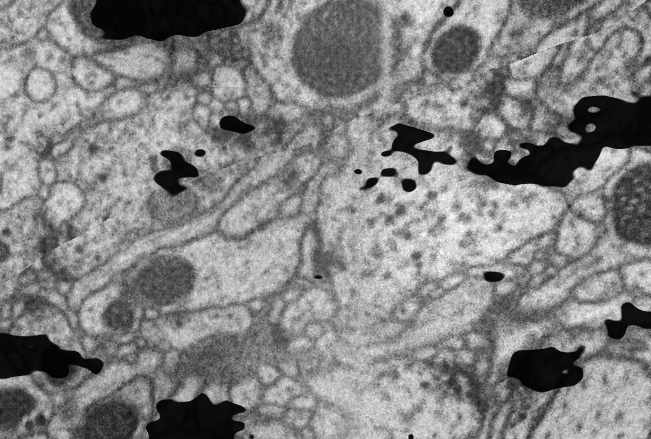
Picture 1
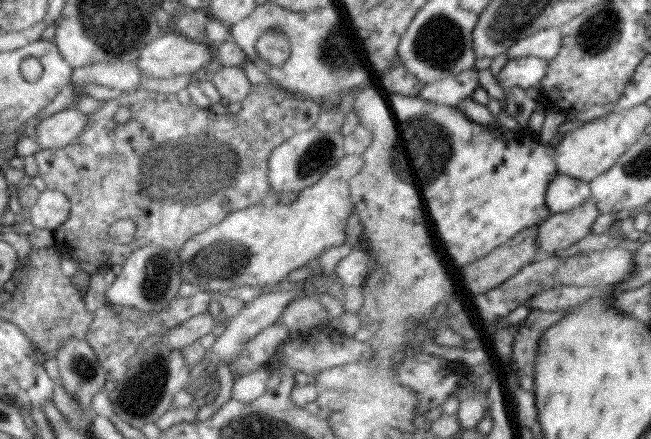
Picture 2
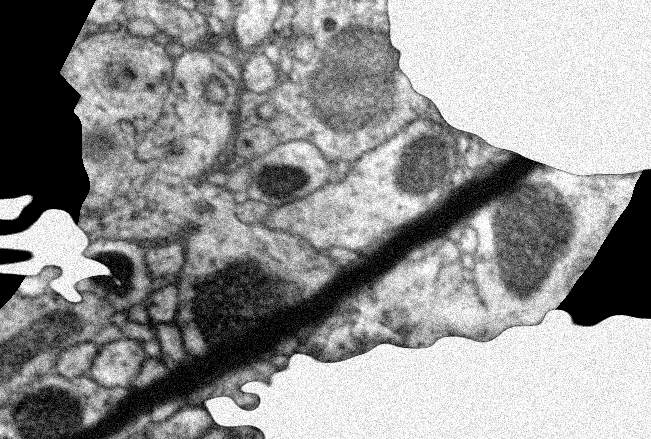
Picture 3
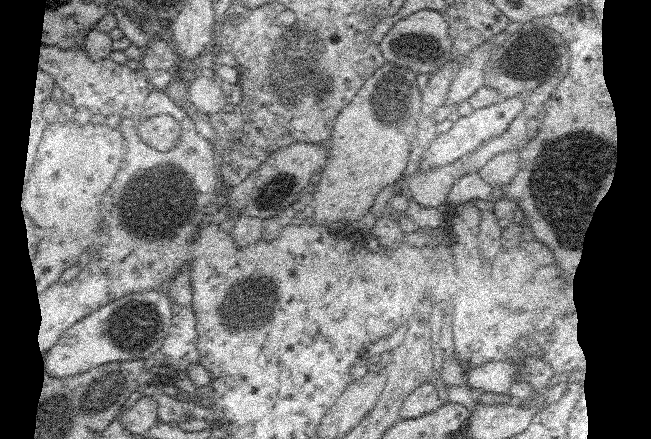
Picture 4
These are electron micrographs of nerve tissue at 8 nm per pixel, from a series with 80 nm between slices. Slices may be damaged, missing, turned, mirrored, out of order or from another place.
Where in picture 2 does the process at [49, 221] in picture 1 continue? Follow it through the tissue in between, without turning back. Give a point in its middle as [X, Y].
[51, 208]

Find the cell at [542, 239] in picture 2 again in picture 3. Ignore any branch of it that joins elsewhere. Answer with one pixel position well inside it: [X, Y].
[187, 423]

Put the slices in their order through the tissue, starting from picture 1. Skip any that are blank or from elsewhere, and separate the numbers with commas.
1, 4, 2, 3

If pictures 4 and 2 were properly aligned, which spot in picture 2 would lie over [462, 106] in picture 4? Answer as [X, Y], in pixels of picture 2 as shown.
[204, 338]

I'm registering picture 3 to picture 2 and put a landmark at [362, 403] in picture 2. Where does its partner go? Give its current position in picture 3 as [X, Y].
[449, 299]

